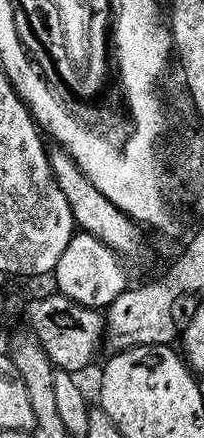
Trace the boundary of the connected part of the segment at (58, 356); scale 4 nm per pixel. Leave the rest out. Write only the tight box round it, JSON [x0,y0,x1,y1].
[32,294,105,373]

